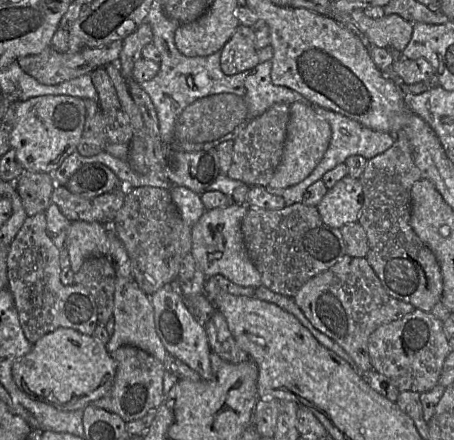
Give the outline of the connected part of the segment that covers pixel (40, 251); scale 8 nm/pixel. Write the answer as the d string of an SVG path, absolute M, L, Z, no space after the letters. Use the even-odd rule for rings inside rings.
M45 213L28 216L9 244L7 289L12 295L23 333L31 344L34 344L42 336L58 328L72 328L82 334L93 336L98 325L97 306L90 292L81 285L65 286L61 283L59 251L47 234Z

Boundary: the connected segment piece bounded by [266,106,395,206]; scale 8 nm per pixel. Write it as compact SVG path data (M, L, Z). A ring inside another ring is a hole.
M320 106L313 107L316 114L330 124L332 131L331 140L321 161L310 173L310 175L303 181L295 186L291 186L288 188L271 188L270 186L266 186L266 190L269 193L282 197L285 200L287 206L301 203L304 192L310 185L322 179L327 171L332 170L341 163L345 163L346 159L349 156L360 155L369 160L385 152L395 142L394 135L391 133L373 130L347 116L344 116L332 110L328 110Z

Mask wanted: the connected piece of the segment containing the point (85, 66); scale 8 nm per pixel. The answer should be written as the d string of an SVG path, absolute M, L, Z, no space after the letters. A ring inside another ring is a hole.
M51 47L39 54L20 57L17 62L25 73L45 85L60 84L95 69L81 53L60 53Z

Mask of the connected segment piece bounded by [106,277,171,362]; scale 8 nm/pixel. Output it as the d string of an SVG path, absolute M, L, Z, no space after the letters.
M117 277L114 292L114 320L115 331L106 345L109 353L121 346L131 345L144 350L157 358L160 362L165 362L171 356L165 349L155 326L154 308L151 297L140 289L134 279Z

